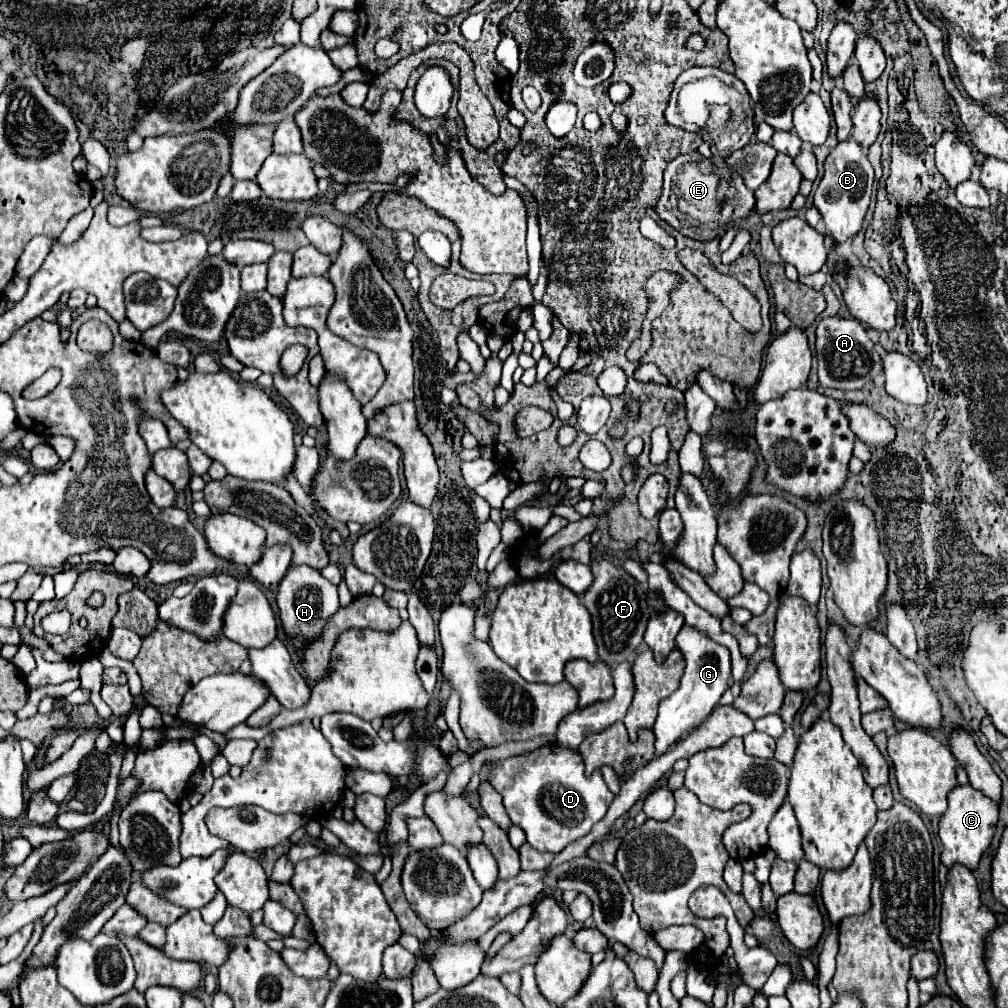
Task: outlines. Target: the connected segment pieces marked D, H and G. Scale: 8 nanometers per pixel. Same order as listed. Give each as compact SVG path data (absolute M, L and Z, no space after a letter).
M542 746L520 756L490 762L488 782L502 794L510 820L524 830L528 844L540 852L554 854L586 836L592 826L604 818L614 798L602 774L594 772L586 776L580 752L564 746Z
M290 566L288 572L284 574L280 586L278 586L278 610L280 610L280 620L284 630L292 636L298 634L302 638L316 638L316 634L322 632L326 620L340 608L338 602L338 592L336 586L330 584L316 568L312 566Z
M684 626L676 636L676 648L682 652L686 660L686 670L680 688L660 702L658 718L654 724L656 754L664 754L672 744L676 744L680 736L700 726L712 714L724 690L728 690L734 684L730 672L730 650L726 646L720 646L718 642L712 642L712 638L708 638L704 632L692 626Z

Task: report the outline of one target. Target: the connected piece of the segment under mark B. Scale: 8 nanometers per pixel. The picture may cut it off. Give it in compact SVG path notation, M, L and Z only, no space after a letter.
M848 138L846 142L840 142L832 150L832 154L826 158L824 168L826 168L824 178L814 194L814 208L822 214L822 220L826 224L824 236L830 238L836 246L840 246L848 238L856 236L862 228L862 222L870 204L874 170L866 158L866 150L852 138Z

